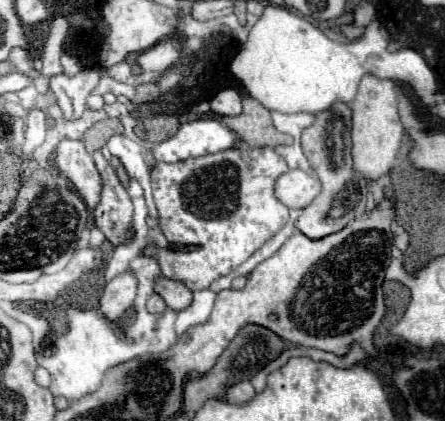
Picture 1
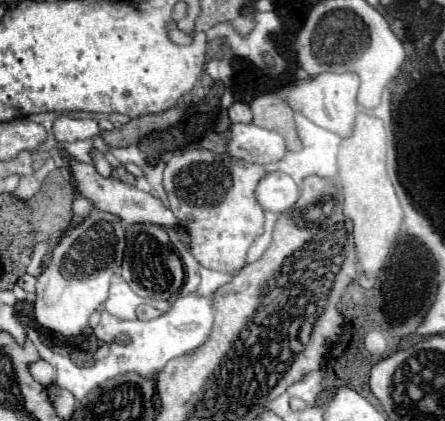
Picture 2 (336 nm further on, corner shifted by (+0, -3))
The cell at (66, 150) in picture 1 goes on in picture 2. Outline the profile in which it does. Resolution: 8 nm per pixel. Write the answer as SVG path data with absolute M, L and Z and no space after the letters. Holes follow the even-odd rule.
M67 157L69 159L69 169L71 169L71 175L73 179L77 181L75 183L75 189L85 197L89 199L99 211L107 211L107 213L113 213L117 215L123 223L153 223L153 225L163 225L163 227L173 227L177 225L177 219L175 215L171 213L171 209L163 207L161 201L151 195L151 193L145 193L145 191L139 191L137 187L131 187L131 185L125 185L121 183L119 179L113 179L113 177L101 177L93 165L89 163L81 163L77 161L75 157Z

